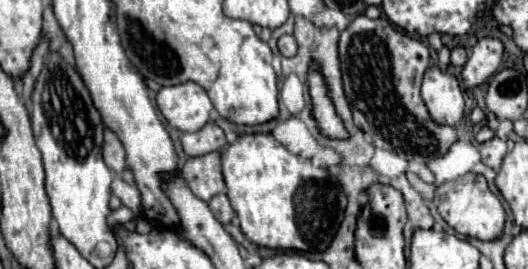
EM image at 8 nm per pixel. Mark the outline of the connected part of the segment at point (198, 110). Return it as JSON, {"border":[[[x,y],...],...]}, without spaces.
{"border":[[[196,83],[162,87],[156,97],[158,109],[170,127],[180,131],[198,131],[210,121],[212,101]]]}

